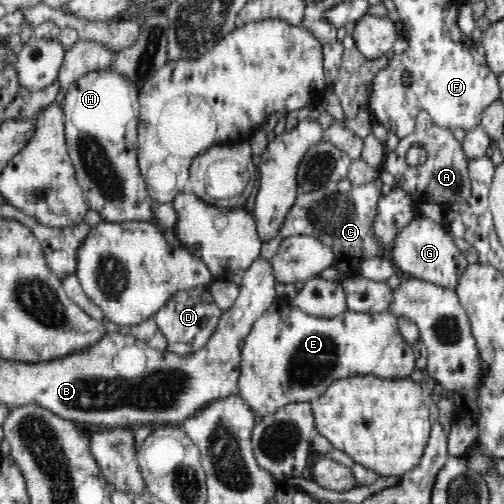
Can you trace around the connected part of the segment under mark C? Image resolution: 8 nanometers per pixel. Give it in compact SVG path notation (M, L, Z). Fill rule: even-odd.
M378 170L374 175L375 177L366 184L353 184L348 192L344 192L342 184L338 186L336 180L306 194L299 193L286 216L281 232L268 242L261 242L260 257L271 259L284 238L306 235L332 247L332 266L336 266L344 274L343 278L362 276L361 264L366 259L378 256L378 246L373 240L373 223L377 213L377 202L381 197L381 180Z

